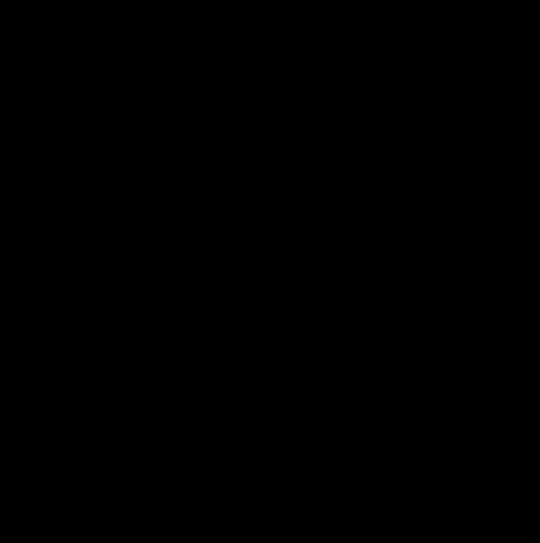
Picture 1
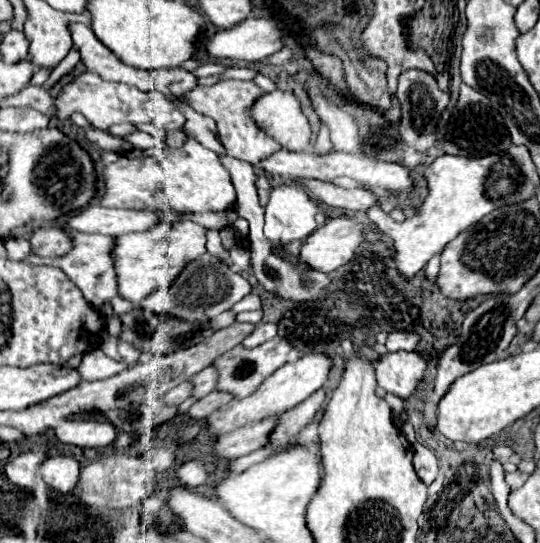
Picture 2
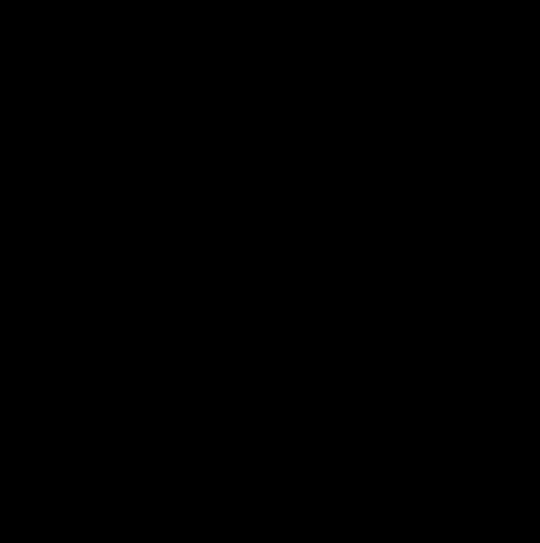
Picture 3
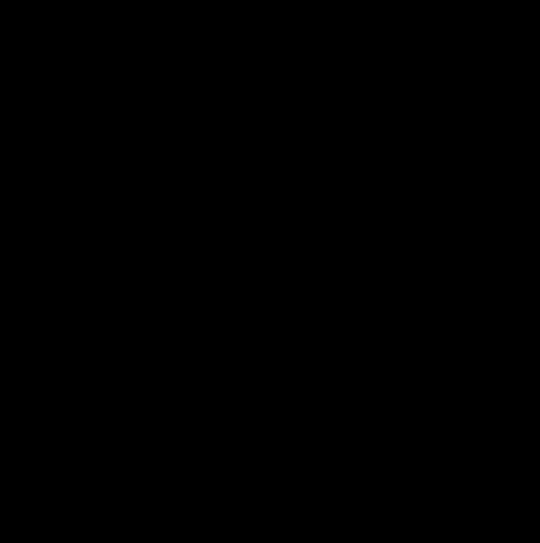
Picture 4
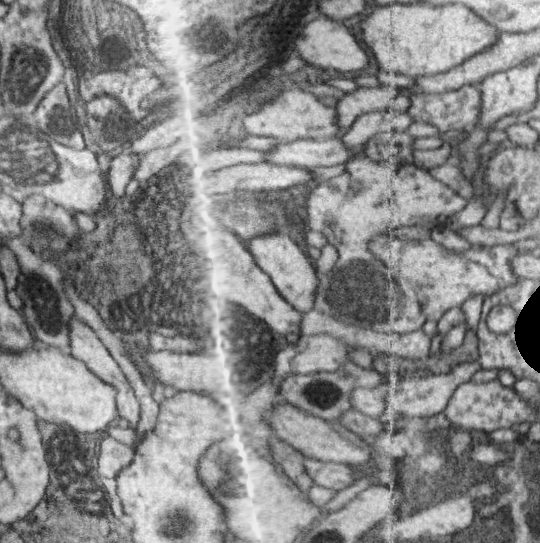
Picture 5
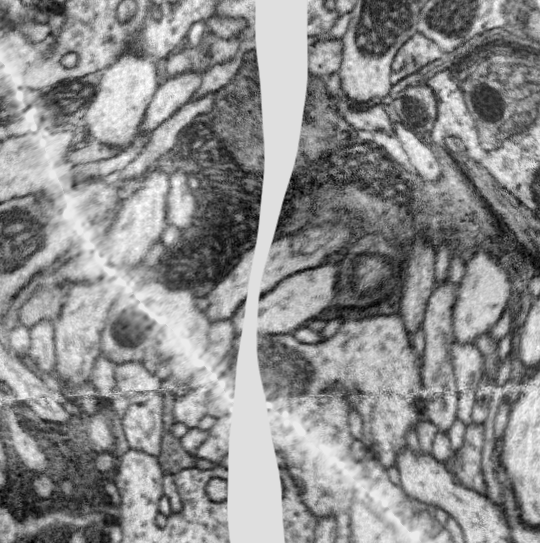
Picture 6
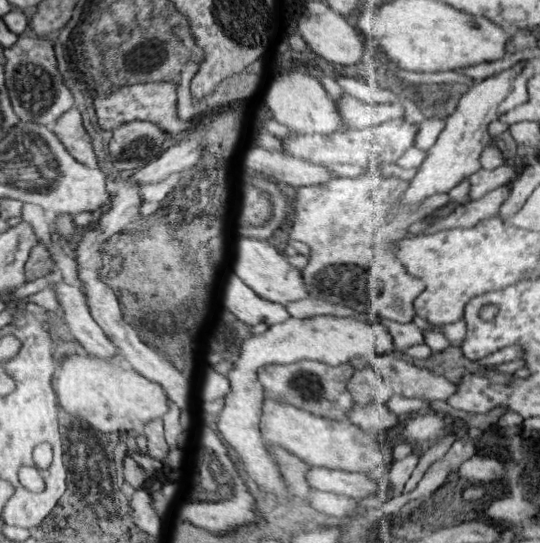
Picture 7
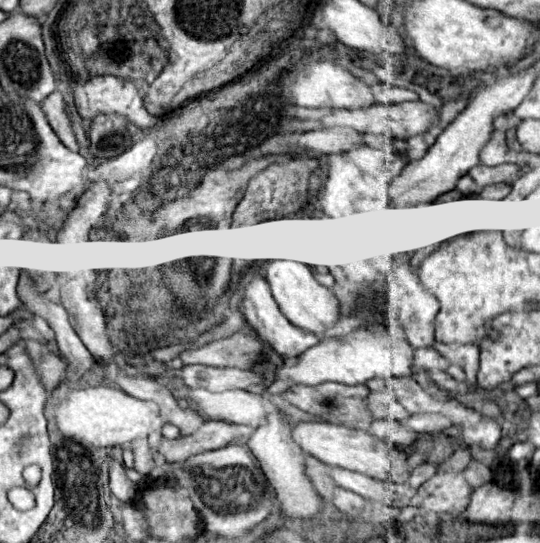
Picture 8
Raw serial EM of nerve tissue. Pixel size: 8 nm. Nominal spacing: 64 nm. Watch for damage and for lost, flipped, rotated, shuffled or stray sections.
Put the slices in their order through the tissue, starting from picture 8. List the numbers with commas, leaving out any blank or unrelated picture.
8, 7, 6, 5, 2

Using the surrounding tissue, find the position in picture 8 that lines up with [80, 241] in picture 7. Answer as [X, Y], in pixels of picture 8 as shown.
[66, 230]

